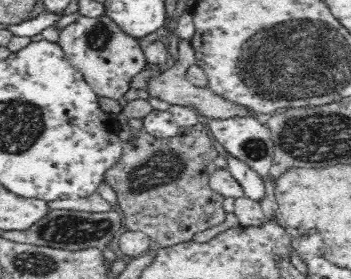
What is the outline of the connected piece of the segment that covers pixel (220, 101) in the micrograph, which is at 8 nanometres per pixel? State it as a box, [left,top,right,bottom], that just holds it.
[148,40,267,121]

